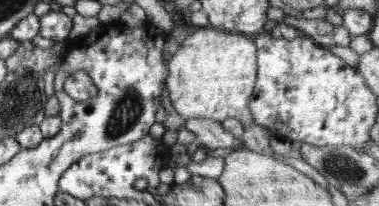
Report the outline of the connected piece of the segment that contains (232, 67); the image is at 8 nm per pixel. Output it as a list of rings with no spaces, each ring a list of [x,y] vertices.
[[[211,26],[195,27],[168,64],[165,85],[170,103],[181,118],[204,118],[214,122],[236,118],[244,126],[241,139],[246,149],[259,154],[273,152],[269,144],[270,130],[256,125],[250,115],[249,101],[257,80],[257,48],[253,37]]]

